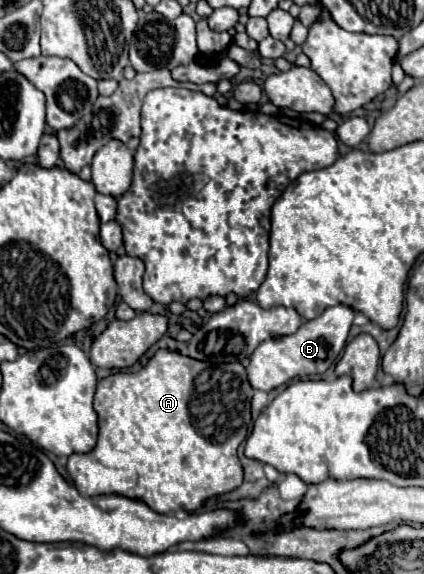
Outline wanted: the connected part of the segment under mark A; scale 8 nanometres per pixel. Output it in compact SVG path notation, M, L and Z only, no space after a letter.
M158 349L156 355L140 371L136 371L136 373L114 373L114 375L108 375L108 377L98 381L96 395L94 395L94 411L98 413L98 443L90 453L74 453L74 455L68 457L68 465L66 465L68 475L72 477L74 487L82 495L88 495L88 497L116 493L116 495L124 495L124 497L130 497L130 499L140 499L150 509L154 509L156 513L180 513L180 511L192 513L208 497L228 493L228 491L236 489L242 483L242 465L238 461L236 449L244 441L248 425L250 425L252 395L254 395L254 389L246 379L246 369L238 361L234 361L232 365L228 363L228 367L212 367L210 363L202 363L198 359L192 359L192 357L184 357L178 351Z

